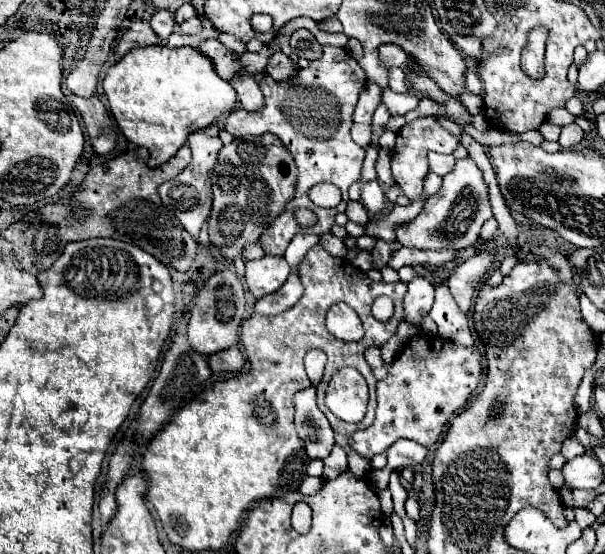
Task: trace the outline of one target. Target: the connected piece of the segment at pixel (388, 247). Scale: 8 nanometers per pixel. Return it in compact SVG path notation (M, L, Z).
M377 240L375 248L371 250L375 268L377 268L377 270L381 270L383 266L387 266L387 262L389 262L391 254L393 254L393 252L397 252L399 248L401 248L401 244L397 244L395 240L393 240L393 242L383 242L383 240Z

